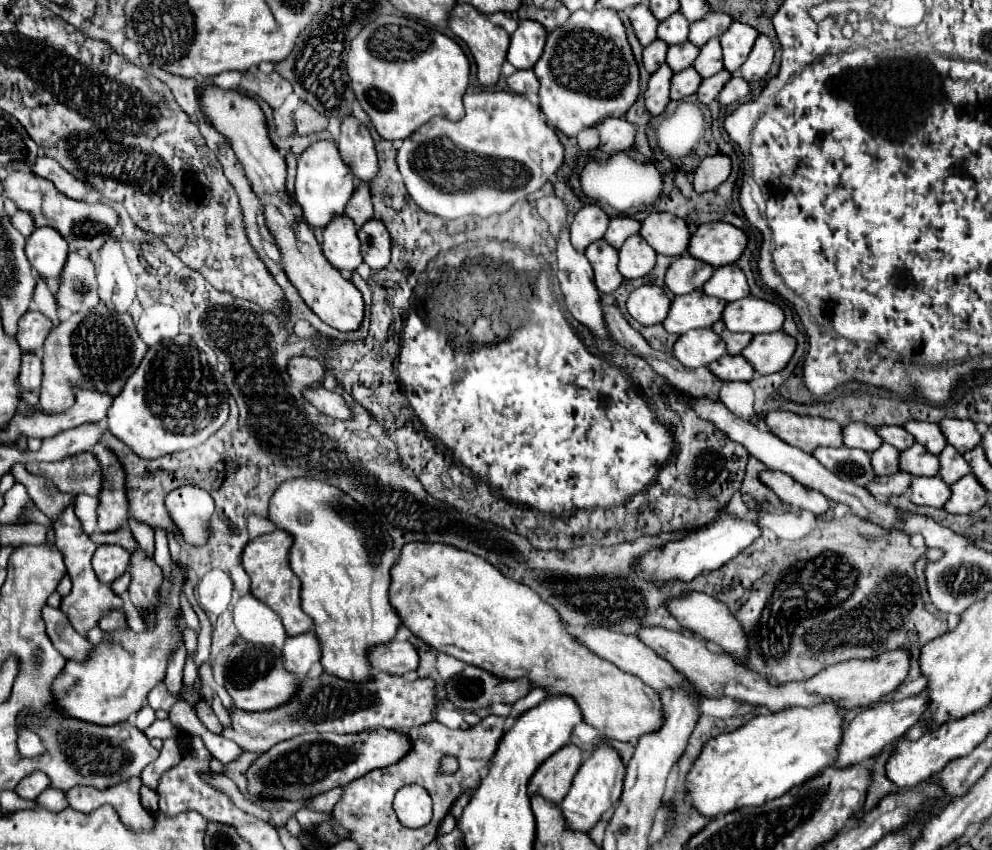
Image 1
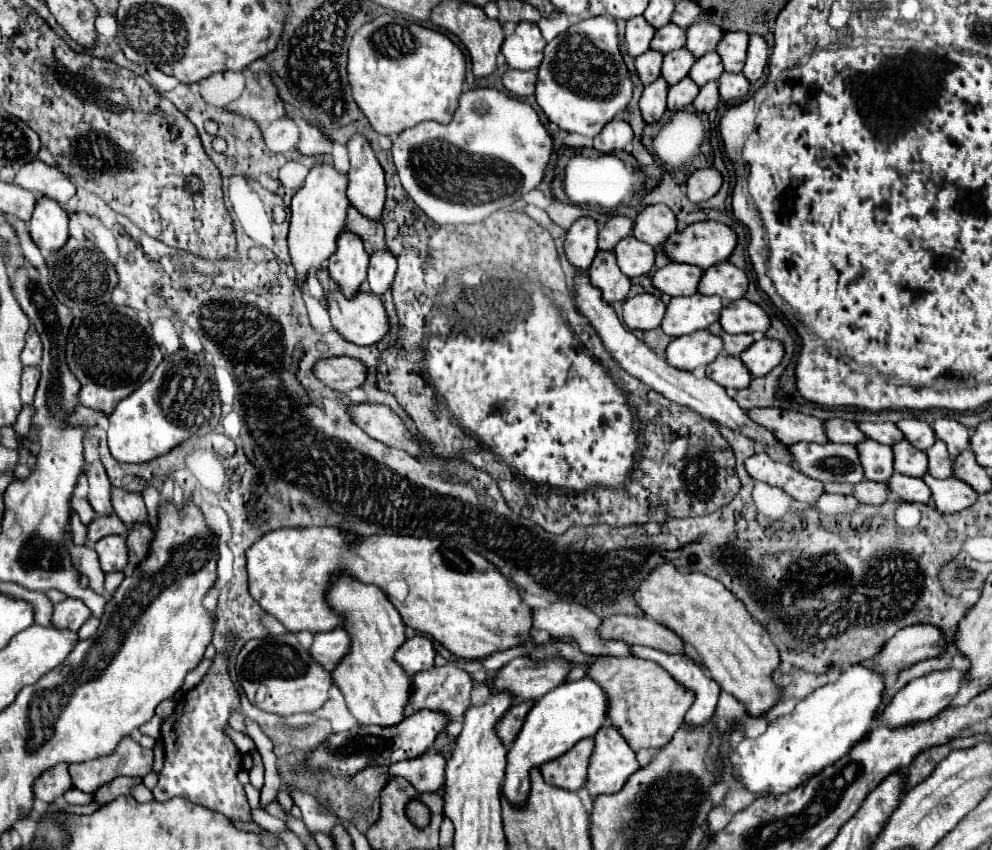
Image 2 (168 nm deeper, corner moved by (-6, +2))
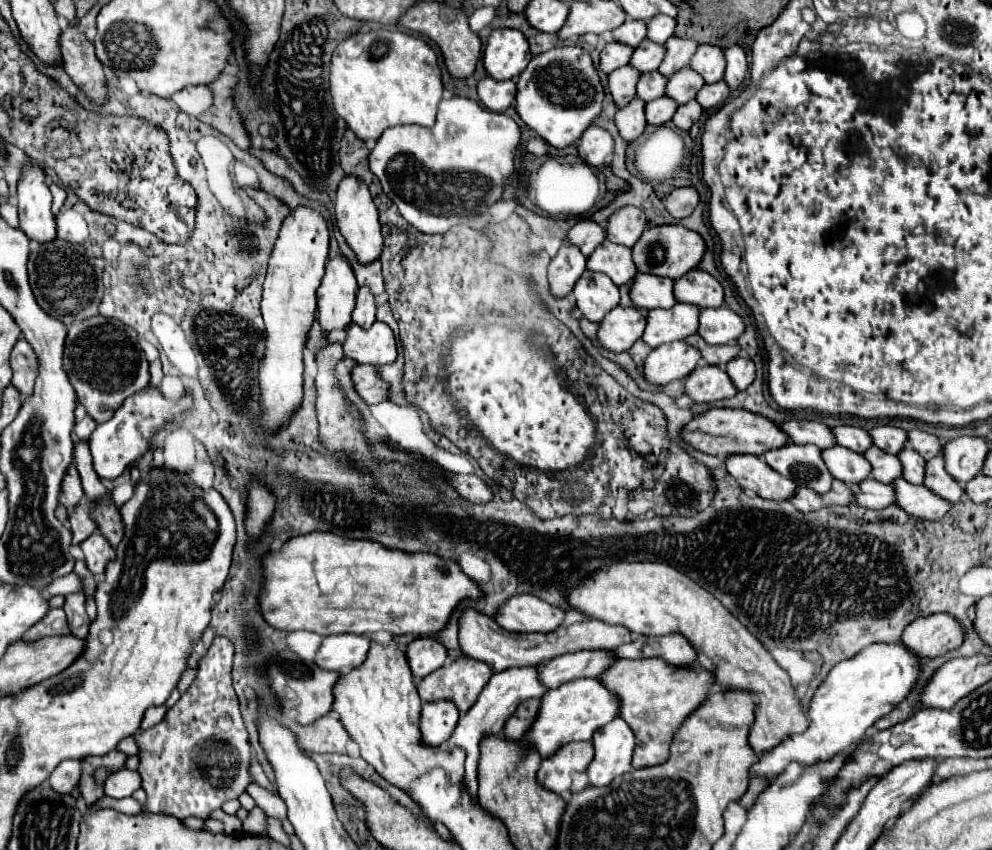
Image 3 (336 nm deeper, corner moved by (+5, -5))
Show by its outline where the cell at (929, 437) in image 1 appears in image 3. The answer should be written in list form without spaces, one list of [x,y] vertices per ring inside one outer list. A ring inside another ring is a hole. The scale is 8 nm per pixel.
[[[872,427],[870,431],[870,437],[872,437],[872,443],[878,447],[878,449],[884,449],[886,453],[892,453],[896,455],[904,443],[906,443],[906,431],[898,429],[898,427]]]

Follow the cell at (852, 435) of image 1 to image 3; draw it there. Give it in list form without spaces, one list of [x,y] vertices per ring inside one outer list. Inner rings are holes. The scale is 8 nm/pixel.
[[[790,419],[776,425],[788,435],[790,443],[798,443],[798,445],[812,443],[812,445],[818,445],[818,449],[828,449],[834,445],[834,437],[824,423],[806,421],[806,419]]]

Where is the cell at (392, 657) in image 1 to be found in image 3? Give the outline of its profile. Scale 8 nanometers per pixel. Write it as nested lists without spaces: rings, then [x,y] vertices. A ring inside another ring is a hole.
[[[420,637],[420,639],[414,639],[408,645],[406,657],[408,657],[408,663],[410,663],[412,675],[416,679],[420,679],[420,677],[426,677],[432,671],[440,669],[444,665],[444,661],[448,659],[448,651],[436,639]]]

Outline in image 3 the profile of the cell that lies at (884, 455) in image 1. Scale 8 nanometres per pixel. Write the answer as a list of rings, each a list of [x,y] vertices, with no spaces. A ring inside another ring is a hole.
[[[834,445],[830,449],[824,449],[822,461],[826,461],[826,467],[830,469],[834,479],[840,479],[850,487],[858,485],[870,475],[870,463],[864,459],[864,455],[854,453],[846,447]]]

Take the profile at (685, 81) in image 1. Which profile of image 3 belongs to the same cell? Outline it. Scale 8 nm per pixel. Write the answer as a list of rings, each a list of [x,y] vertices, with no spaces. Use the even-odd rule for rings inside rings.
[[[660,97],[658,101],[650,101],[650,103],[646,103],[646,121],[650,125],[664,125],[672,119],[676,107],[678,105],[674,101],[670,101],[668,97]]]

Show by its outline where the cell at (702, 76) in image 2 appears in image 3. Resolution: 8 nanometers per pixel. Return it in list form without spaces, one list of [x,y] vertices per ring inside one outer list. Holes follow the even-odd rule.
[[[680,69],[672,77],[668,77],[666,97],[674,99],[678,105],[684,105],[696,97],[696,93],[700,91],[702,85],[704,85],[704,81],[702,81],[702,77],[698,77],[696,71]]]

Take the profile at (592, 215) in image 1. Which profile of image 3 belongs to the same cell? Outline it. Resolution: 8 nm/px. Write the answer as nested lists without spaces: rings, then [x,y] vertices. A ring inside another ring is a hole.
[[[562,243],[560,251],[548,265],[548,283],[550,293],[554,297],[570,295],[574,283],[586,271],[586,257],[580,253],[578,247]]]

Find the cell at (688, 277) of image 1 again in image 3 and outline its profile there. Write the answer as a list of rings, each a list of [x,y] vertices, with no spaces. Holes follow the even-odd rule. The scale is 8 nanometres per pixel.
[[[638,273],[634,277],[634,283],[630,287],[630,299],[636,309],[670,309],[676,299],[674,299],[674,281],[668,277],[658,277],[658,275],[644,275]]]

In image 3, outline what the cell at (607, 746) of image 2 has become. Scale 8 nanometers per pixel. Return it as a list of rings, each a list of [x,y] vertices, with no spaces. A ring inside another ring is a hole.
[[[616,717],[594,733],[596,755],[588,767],[590,785],[610,785],[614,777],[632,769],[632,751],[636,745],[630,725]]]

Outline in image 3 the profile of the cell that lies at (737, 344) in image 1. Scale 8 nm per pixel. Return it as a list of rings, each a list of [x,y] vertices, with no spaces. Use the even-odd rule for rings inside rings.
[[[698,341],[696,349],[702,353],[702,359],[708,365],[718,365],[718,367],[726,367],[728,361],[732,361],[734,357],[740,355],[740,347],[736,343],[728,343],[728,345],[708,345],[706,341]]]

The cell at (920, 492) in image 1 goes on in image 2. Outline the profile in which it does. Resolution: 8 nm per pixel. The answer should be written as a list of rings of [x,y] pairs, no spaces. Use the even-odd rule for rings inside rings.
[[[893,474],[887,484],[889,484],[889,490],[895,492],[903,502],[921,502],[921,504],[931,502],[929,486],[925,486],[925,482],[921,478]]]

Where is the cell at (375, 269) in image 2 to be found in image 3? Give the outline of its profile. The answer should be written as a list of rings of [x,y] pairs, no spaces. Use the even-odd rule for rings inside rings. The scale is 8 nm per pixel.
[[[360,287],[356,293],[356,309],[352,311],[352,323],[370,329],[376,321],[376,301],[368,287]]]

